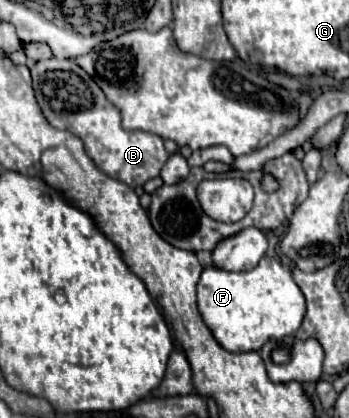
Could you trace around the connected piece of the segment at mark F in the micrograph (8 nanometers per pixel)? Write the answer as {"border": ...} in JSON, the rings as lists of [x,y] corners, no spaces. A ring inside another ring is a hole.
{"border":[[[261,258],[261,262],[247,272],[225,272],[213,266],[207,266],[197,284],[197,308],[203,316],[203,322],[213,332],[215,340],[229,352],[251,352],[261,350],[269,340],[281,340],[289,334],[295,334],[305,316],[305,296],[295,284],[291,270],[285,268],[277,258]]]}

